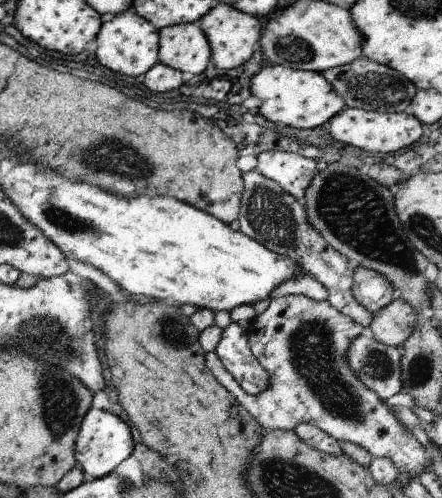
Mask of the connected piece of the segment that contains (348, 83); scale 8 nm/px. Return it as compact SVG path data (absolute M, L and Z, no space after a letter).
M365 57L356 62L350 62L349 65L326 70L322 74L334 86L336 92L342 96L348 108L400 113L407 110L417 92L414 84L408 78L403 77L401 73Z

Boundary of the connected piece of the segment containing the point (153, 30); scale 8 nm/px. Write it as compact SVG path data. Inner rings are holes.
M132 9L116 14L112 20L108 20L96 41L98 42L98 48L96 48L98 62L114 72L120 72L132 78L142 78L160 61L161 36L158 28Z

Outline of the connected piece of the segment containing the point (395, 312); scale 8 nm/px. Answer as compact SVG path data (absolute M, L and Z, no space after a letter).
M403 299L390 302L380 314L373 316L368 334L377 342L392 347L402 345L414 330L416 312Z

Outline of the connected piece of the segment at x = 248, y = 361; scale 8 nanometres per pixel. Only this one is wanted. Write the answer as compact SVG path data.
M232 323L223 330L220 343L216 346L215 354L224 366L224 369L234 376L234 379L240 384L240 387L246 394L260 396L270 386L270 374L253 356L249 346L247 331L240 324Z

